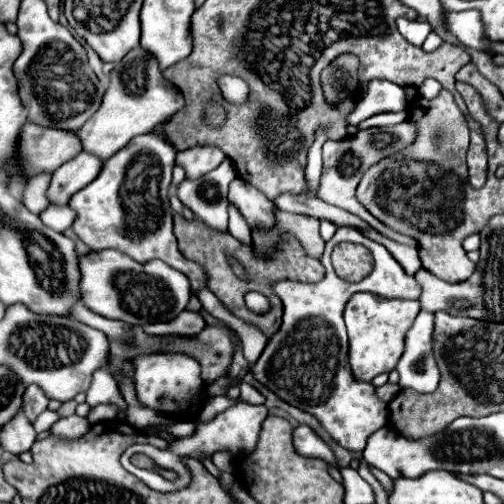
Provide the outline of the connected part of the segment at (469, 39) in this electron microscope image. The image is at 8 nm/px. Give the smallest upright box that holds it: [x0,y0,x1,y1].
[444,11,490,51]

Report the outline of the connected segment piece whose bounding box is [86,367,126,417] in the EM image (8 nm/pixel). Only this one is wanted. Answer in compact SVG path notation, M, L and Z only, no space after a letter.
M101 367L94 373L92 385L90 385L90 389L86 391L86 403L88 403L90 407L100 405L100 403L116 403L116 405L120 407L118 417L126 417L124 397L122 397L122 393L118 391L116 379L112 377L112 373L110 373L108 367Z

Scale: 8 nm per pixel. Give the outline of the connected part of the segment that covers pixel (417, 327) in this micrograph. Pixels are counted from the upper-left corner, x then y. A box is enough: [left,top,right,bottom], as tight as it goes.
[396,313,440,393]

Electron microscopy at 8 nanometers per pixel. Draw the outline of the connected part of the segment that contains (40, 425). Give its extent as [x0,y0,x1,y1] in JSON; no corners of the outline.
[32,411,58,433]

